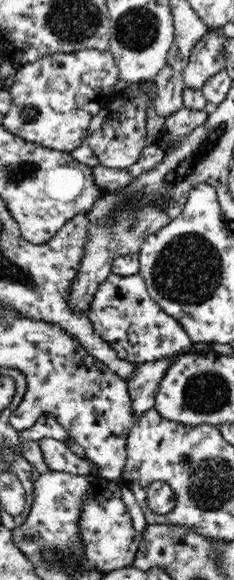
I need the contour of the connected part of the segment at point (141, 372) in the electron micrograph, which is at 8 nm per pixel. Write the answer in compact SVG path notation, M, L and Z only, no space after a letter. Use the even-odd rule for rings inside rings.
M171 361L137 364L134 376L125 382L137 422L139 422L139 417L142 417L142 414L154 407L160 382L163 381L164 375L167 374Z

